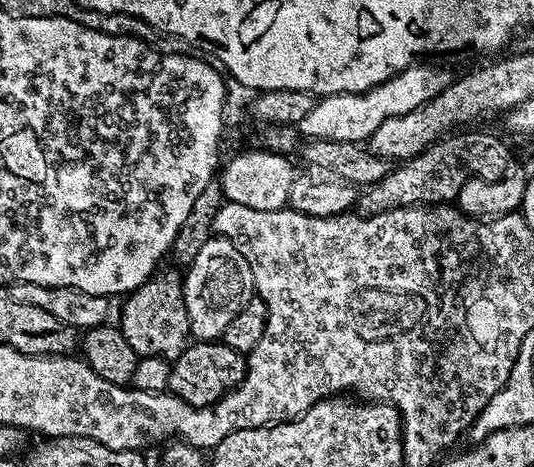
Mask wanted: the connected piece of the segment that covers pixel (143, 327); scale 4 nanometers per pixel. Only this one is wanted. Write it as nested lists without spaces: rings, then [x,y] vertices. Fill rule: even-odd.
[[[158,271],[145,281],[135,292],[124,297],[119,327],[138,357],[160,356],[172,362],[191,340],[185,289],[180,275],[173,272]]]

